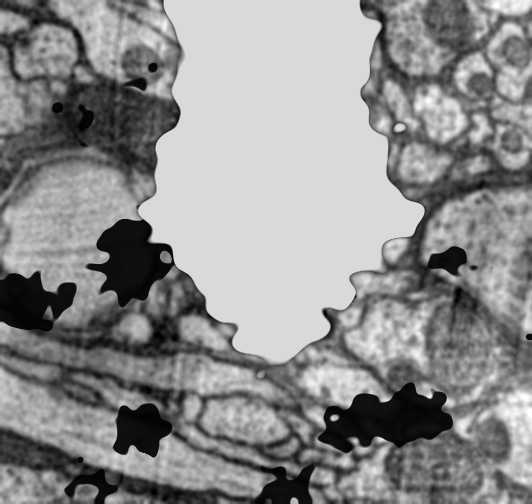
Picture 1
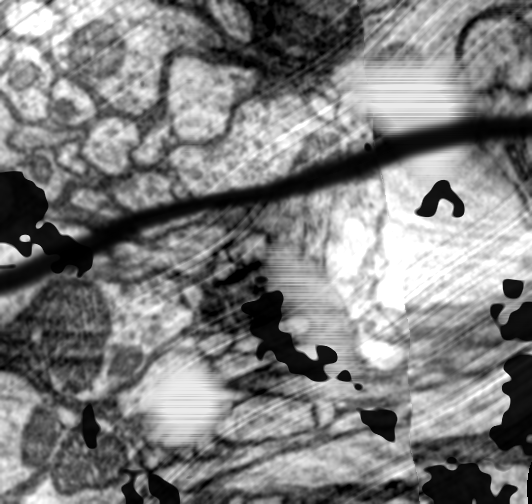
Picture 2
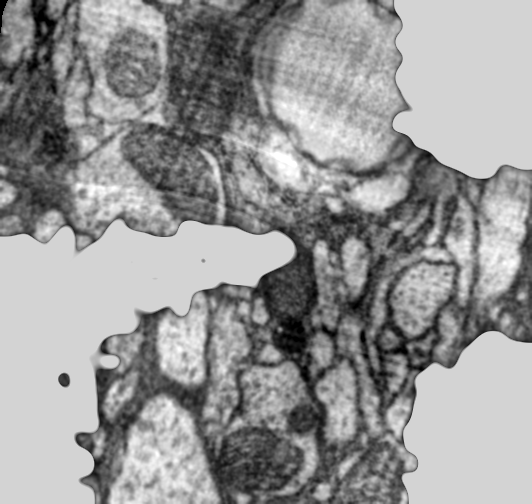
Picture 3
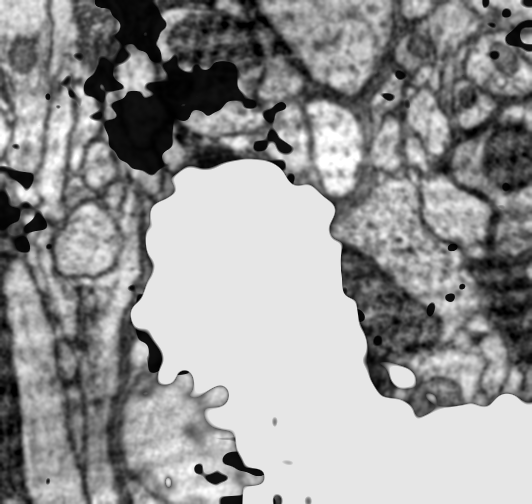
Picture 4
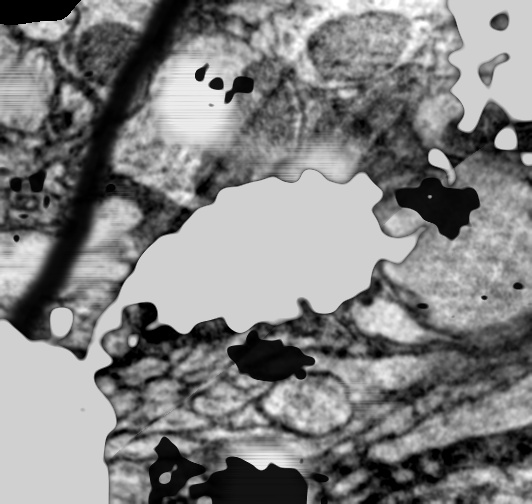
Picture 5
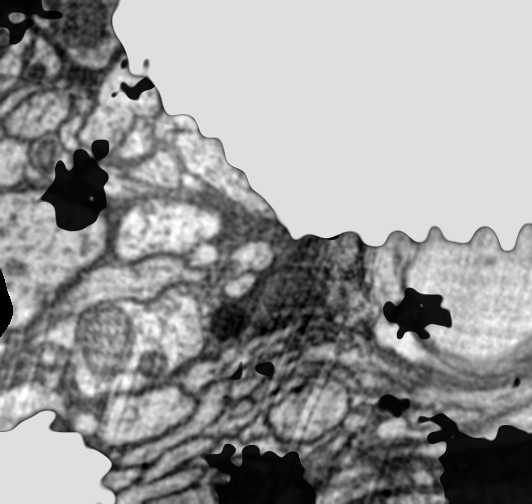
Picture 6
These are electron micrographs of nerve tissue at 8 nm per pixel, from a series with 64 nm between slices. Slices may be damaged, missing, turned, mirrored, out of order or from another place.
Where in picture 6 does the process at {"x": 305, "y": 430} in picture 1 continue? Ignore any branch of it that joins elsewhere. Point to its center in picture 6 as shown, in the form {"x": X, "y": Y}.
{"x": 265, "y": 389}

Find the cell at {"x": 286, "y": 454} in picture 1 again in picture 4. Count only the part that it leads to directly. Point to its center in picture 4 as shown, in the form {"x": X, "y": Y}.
{"x": 76, "y": 192}

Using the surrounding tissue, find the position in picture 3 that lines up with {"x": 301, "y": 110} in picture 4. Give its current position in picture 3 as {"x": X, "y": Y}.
{"x": 207, "y": 385}

